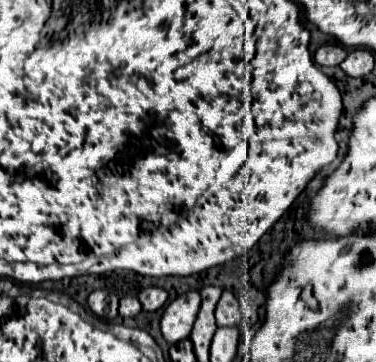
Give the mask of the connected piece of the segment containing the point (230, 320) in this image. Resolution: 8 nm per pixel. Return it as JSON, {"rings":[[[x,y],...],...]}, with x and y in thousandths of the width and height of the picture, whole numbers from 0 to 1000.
{"rings":[[[596,801],[574,840],[574,890],[580,901],[638,901],[644,890],[638,840],[612,801]]]}

